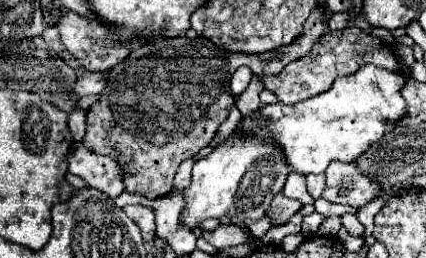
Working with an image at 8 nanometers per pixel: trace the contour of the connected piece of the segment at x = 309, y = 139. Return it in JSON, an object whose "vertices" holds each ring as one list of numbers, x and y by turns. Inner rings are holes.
{"vertices":[[362,65,356,73,338,77,322,95,296,105,262,105,258,111,242,115,234,135,274,141,282,149,288,167,300,175,324,173,332,161,356,161,360,153,384,135,388,123,396,123,406,113,406,103,400,95,402,83,404,77,394,71]]}

